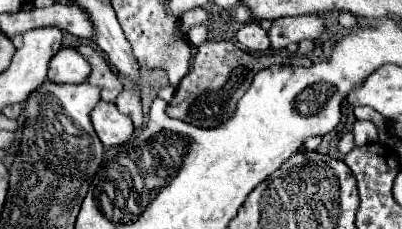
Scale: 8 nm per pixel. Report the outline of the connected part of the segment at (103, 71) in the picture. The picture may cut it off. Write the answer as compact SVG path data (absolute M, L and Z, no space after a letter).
M82 44L82 46L78 46L78 52L80 52L80 54L88 60L88 64L92 66L92 72L90 72L88 82L100 88L102 100L114 102L116 94L122 90L120 78L110 70L110 66L106 64L106 60L104 60L92 46Z

